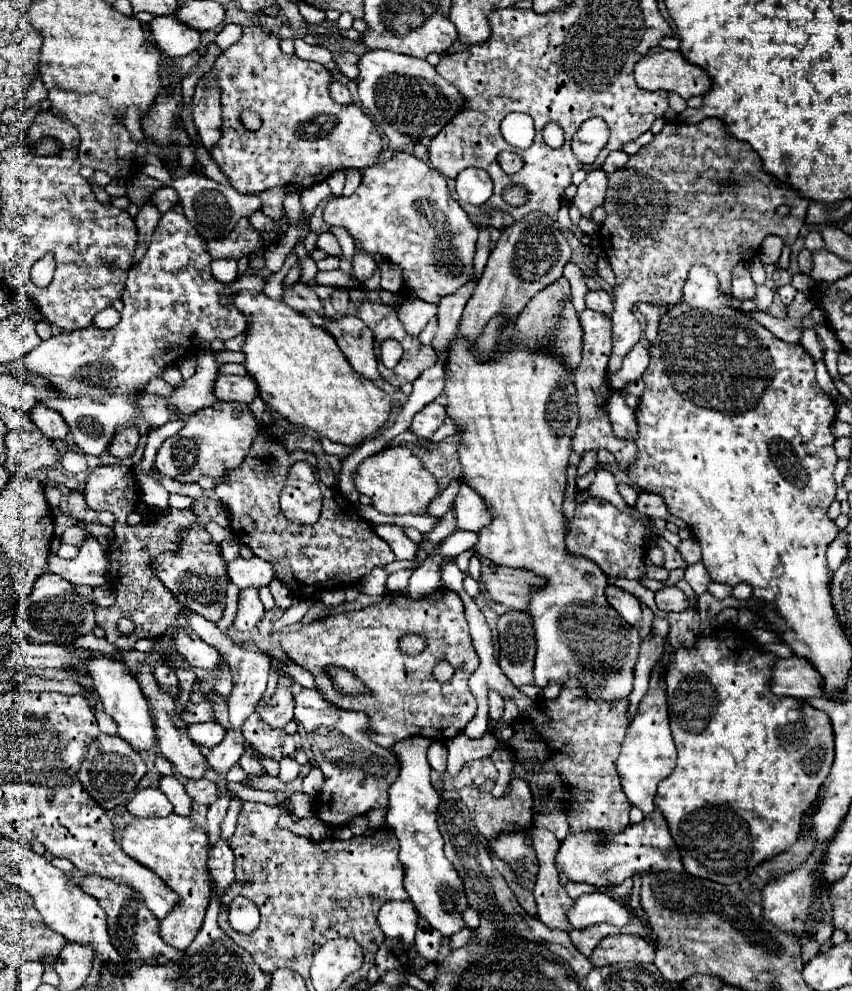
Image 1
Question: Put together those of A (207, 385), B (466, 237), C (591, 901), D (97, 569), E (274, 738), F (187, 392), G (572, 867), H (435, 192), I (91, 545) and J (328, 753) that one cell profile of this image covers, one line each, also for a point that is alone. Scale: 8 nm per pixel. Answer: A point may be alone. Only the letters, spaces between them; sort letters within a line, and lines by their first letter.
A F
B H
C
D I
E
G
J

